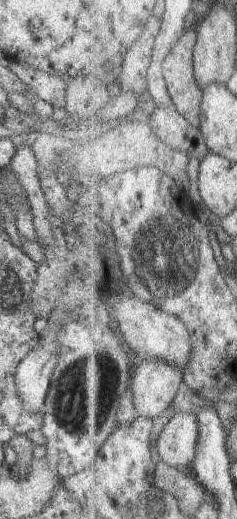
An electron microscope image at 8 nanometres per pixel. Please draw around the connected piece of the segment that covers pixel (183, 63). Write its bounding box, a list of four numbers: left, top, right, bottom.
[164,29,206,127]

